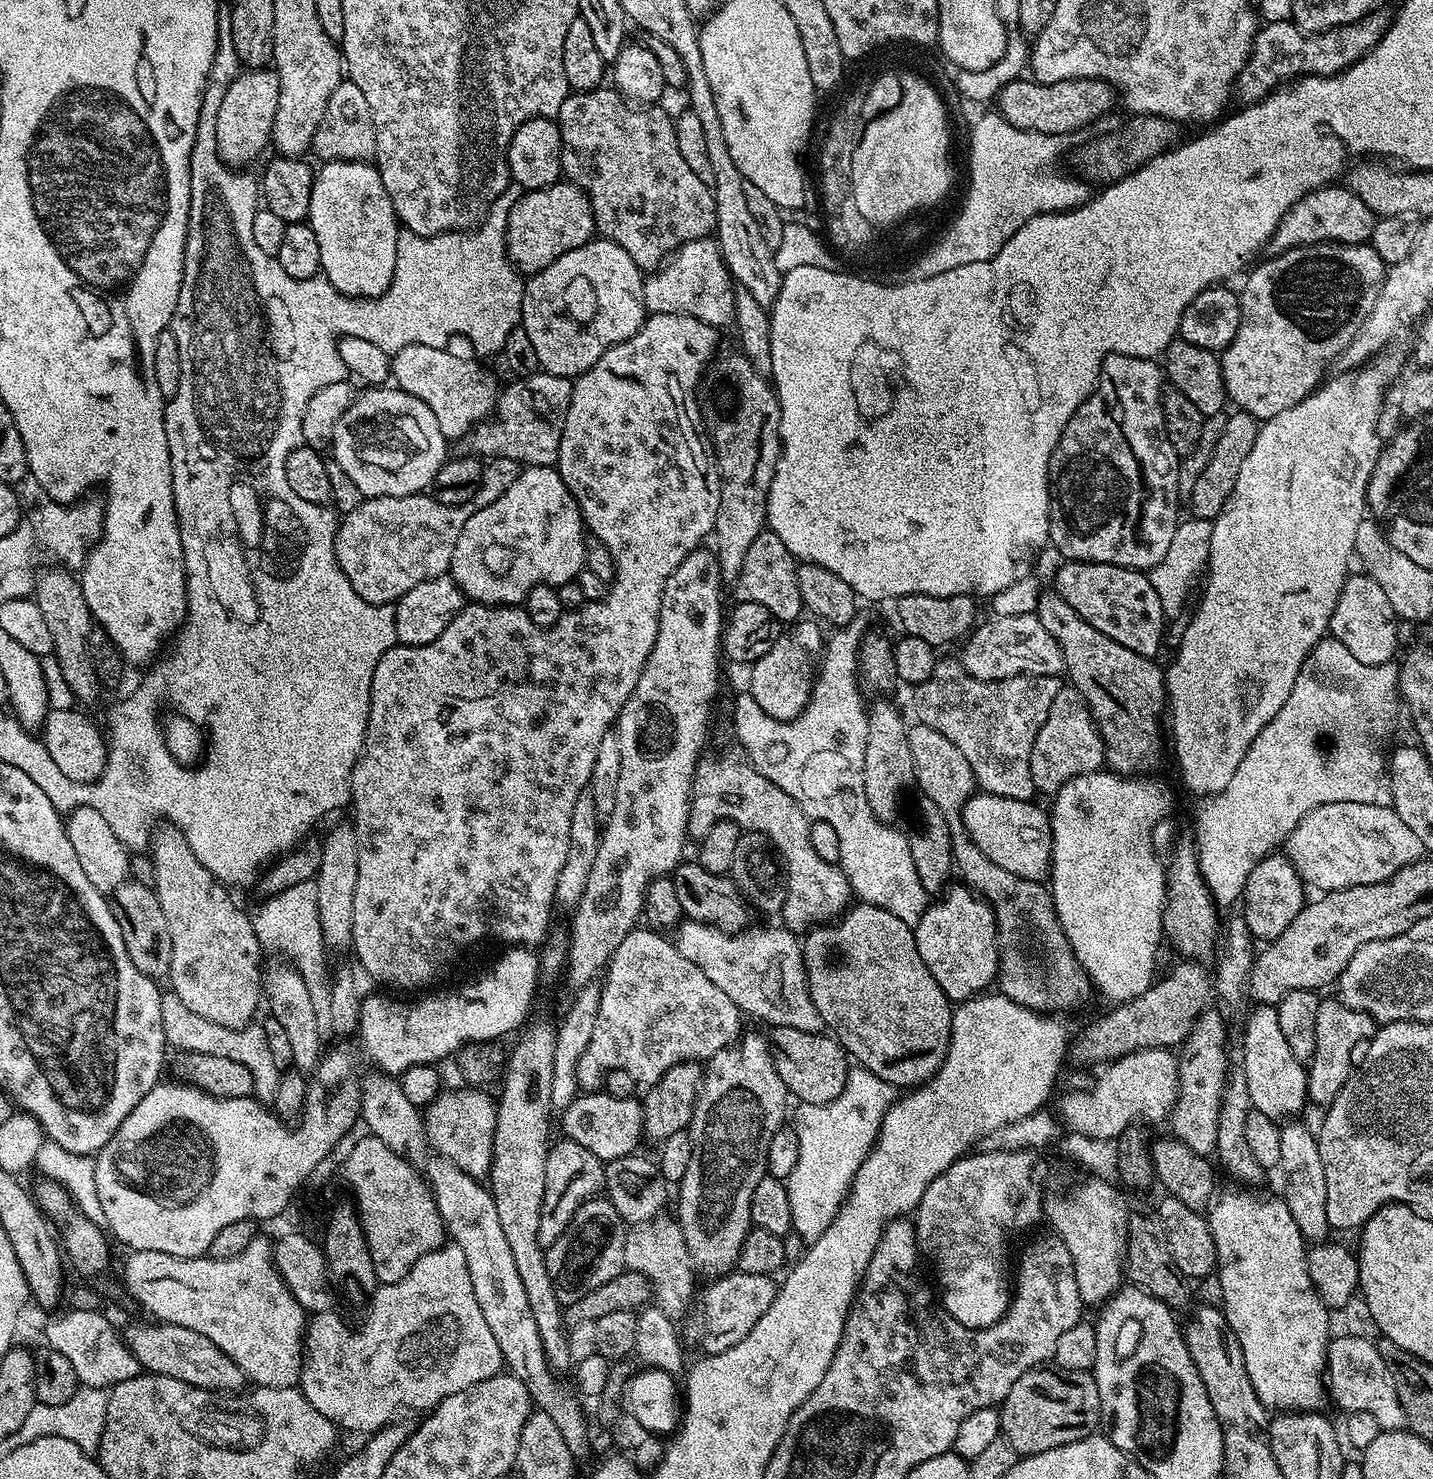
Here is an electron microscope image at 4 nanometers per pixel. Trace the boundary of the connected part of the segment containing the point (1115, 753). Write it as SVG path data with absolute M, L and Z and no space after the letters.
M1055 590L1041 591L1034 614L1049 632L1050 638L1058 642L1064 659L1064 672L1072 679L1069 680L1071 687L1082 694L1092 715L1092 722L1100 731L1100 740L1104 743L1104 764L1111 771L1126 777L1152 770L1148 768L1155 766L1160 747L1166 744L1165 729L1164 732L1160 729L1160 719L1163 721L1166 716L1165 669L1159 668L1153 657L1134 654L1134 650L1126 650L1122 642L1106 638L1102 630L1094 630L1094 626L1090 626L1090 622L1086 622L1086 618L1082 618L1082 614L1078 614L1078 610L1074 610L1074 606L1070 606L1070 602L1066 602L1066 598L1062 598Z

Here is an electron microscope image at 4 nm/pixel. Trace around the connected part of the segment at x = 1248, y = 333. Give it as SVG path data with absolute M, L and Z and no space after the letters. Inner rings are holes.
M1371 243L1303 244L1301 248L1291 248L1285 252L1277 252L1269 255L1267 258L1269 260L1262 261L1263 259L1261 259L1259 263L1243 277L1243 279L1245 278L1244 289L1239 289L1238 292L1240 297L1240 325L1238 326L1238 334L1234 334L1230 346L1224 349L1220 356L1222 378L1224 379L1226 390L1228 391L1229 401L1231 401L1233 405L1236 403L1235 407L1239 409L1239 411L1249 412L1249 414L1256 417L1256 419L1261 422L1274 418L1274 414L1282 414L1282 410L1290 410L1290 406L1302 402L1311 392L1316 391L1316 389L1320 387L1322 381L1325 379L1324 371L1327 370L1328 372L1329 369L1333 367L1333 360L1335 357L1346 350L1351 340L1356 333L1358 333L1358 328L1362 326L1362 322L1365 322L1367 316L1370 314L1371 310L1373 310L1374 304L1378 300L1379 292L1383 288L1386 273L1385 262L1382 258L1378 258L1378 254L1372 249Z

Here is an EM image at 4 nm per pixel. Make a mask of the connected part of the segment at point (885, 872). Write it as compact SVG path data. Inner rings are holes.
M868 606L856 609L856 617L849 624L841 624L827 641L822 652L822 663L812 686L808 704L793 720L776 720L766 714L758 706L758 702L749 694L743 694L736 700L732 708L732 724L736 727L739 747L750 763L756 767L774 786L782 786L798 806L808 815L809 821L821 820L830 822L838 834L840 843L840 862L844 873L848 876L848 884L852 887L857 901L873 904L882 910L890 910L894 918L902 918L909 926L915 926L930 903L930 893L922 886L918 878L918 870L914 870L914 858L910 858L908 837L902 831L892 828L891 823L879 820L872 815L870 802L866 802L864 789L864 759L866 758L866 726L868 713L866 700L860 697L862 684L857 679L860 671L860 643L869 635L868 623L872 620L872 612Z

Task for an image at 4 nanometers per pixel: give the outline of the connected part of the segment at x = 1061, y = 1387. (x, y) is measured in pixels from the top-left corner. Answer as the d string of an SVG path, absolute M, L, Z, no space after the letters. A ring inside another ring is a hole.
M1041 1366L1026 1370L999 1404L1001 1433L1021 1457L1042 1454L1093 1435L1101 1427L1098 1386L1091 1372Z

